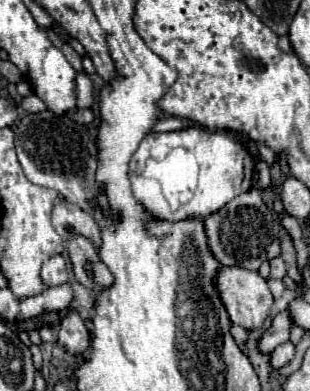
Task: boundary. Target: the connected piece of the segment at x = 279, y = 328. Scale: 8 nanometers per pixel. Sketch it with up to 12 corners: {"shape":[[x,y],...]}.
{"shape":[[289,310],[273,318],[259,342],[261,352],[273,352],[289,342],[293,318]]}

